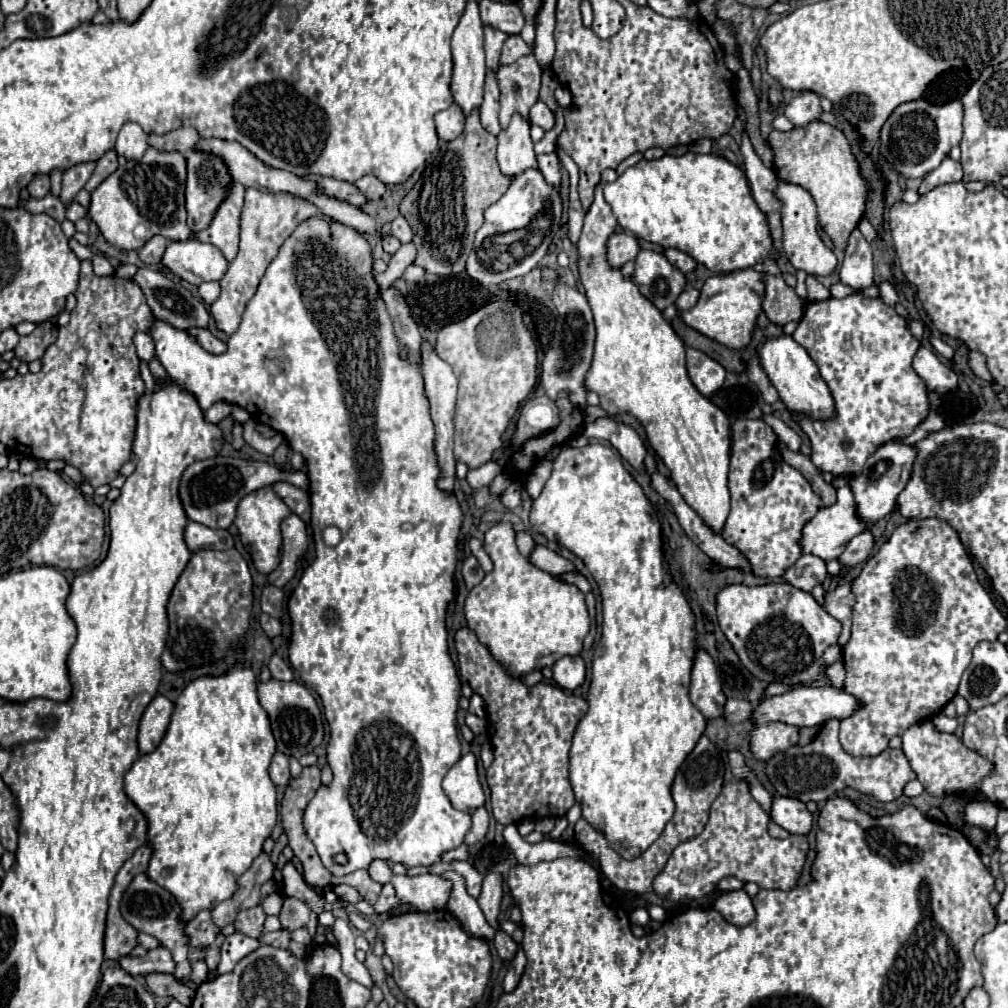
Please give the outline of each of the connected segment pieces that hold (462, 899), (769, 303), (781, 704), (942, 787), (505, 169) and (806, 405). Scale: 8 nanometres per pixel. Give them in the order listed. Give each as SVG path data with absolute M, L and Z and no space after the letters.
M447 872L443 876L455 882L447 908L459 920L461 928L465 928L465 932L469 932L469 936L477 936L477 938L483 938L483 940L493 940L495 930L487 924L477 900L467 894L463 878L455 872Z
M763 260L753 266L753 270L763 274L765 296L763 296L763 312L767 318L779 326L795 320L799 322L805 310L805 300L801 300L791 286L781 278L781 270L775 260Z
M801 686L801 688L795 688L795 690L787 692L787 694L783 694L783 696L761 698L759 706L757 706L757 716L753 716L753 724L763 724L763 722L779 720L779 722L785 722L785 724L791 724L791 726L797 726L797 728L819 726L819 724L825 724L831 718L837 718L837 720L847 718L857 708L859 708L859 702L851 694L841 690L841 688Z
M931 720L913 724L903 734L903 752L911 764L911 768L917 772L919 782L929 794L945 796L945 794L957 794L957 792L969 792L975 798L985 798L979 792L979 782L991 772L991 762L977 752L969 750L955 734L943 734L937 732Z
M513 114L509 126L499 132L497 162L503 174L521 174L527 168L537 168L529 128L529 120L525 120L521 114Z
M777 336L767 338L763 346L757 352L759 364L763 372L769 376L771 384L777 388L779 398L785 402L785 406L793 412L805 412L811 418L831 418L835 414L833 398L829 394L827 384L823 382L817 364L809 358L807 350L799 346L791 336Z

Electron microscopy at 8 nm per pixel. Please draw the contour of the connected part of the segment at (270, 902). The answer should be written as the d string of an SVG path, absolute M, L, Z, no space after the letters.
M269 894L269 896L261 902L261 908L265 910L265 914L279 914L281 904L283 904L283 898L281 898L279 894Z

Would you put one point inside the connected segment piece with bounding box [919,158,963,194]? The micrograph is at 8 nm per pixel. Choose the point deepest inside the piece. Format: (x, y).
(950, 171)

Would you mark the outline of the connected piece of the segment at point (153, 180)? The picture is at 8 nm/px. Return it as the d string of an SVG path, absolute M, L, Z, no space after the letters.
M147 152L141 162L131 162L131 172L117 168L91 194L89 218L99 226L107 242L121 250L139 250L153 236L185 242L193 236L185 212L187 164L181 152Z

